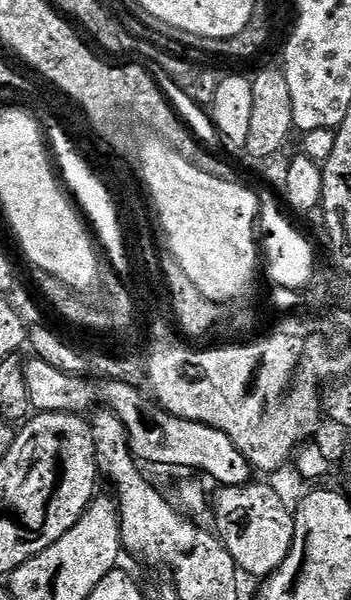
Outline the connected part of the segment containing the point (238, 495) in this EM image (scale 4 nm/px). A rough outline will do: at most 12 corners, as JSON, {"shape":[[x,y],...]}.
{"shape":[[255,484],[214,494],[213,529],[244,574],[289,555],[292,510]]}

